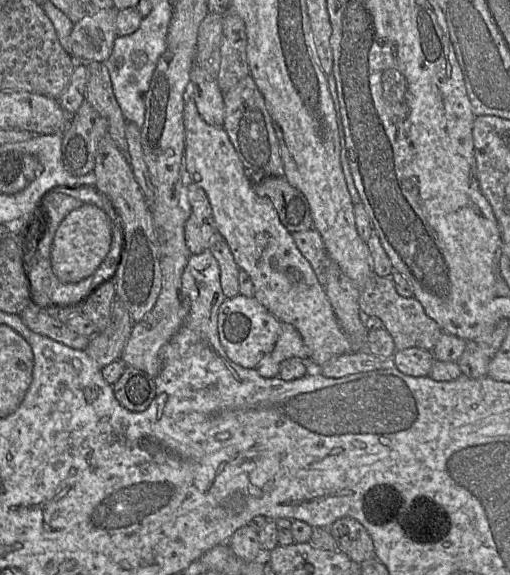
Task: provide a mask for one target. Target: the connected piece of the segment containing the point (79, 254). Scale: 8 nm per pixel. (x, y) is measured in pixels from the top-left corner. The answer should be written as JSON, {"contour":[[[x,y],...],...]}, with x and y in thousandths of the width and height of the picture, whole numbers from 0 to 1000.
{"contour":[[[167,353],[137,369],[120,386],[100,428],[100,464],[125,492],[149,492],[180,478],[196,459],[220,443],[220,388],[208,370],[190,358]]]}

